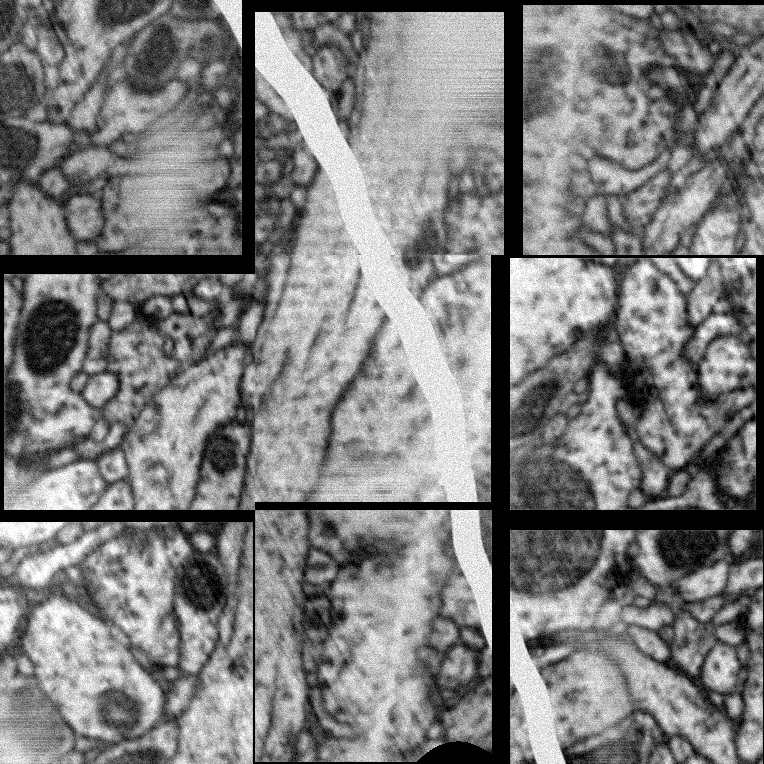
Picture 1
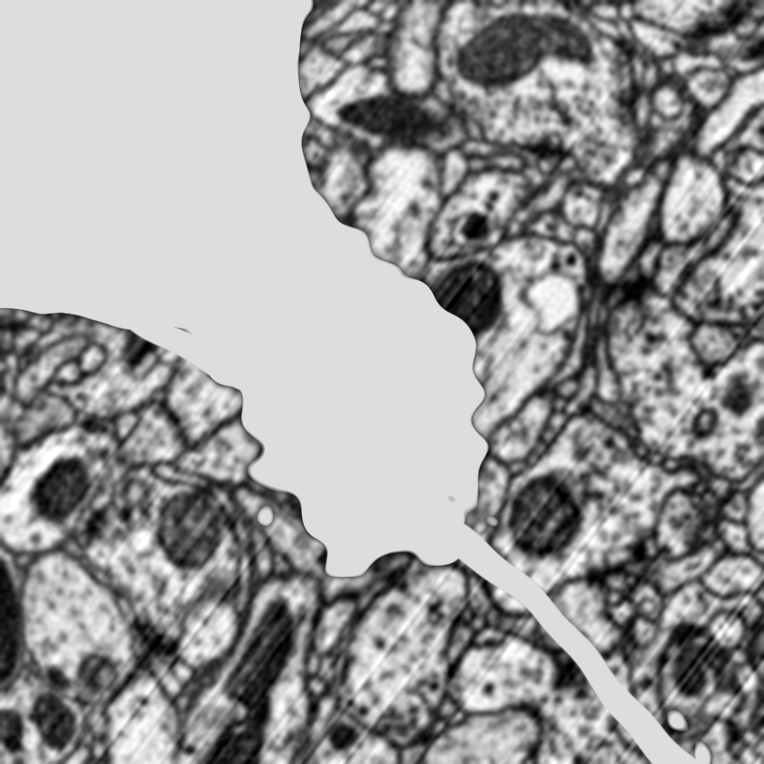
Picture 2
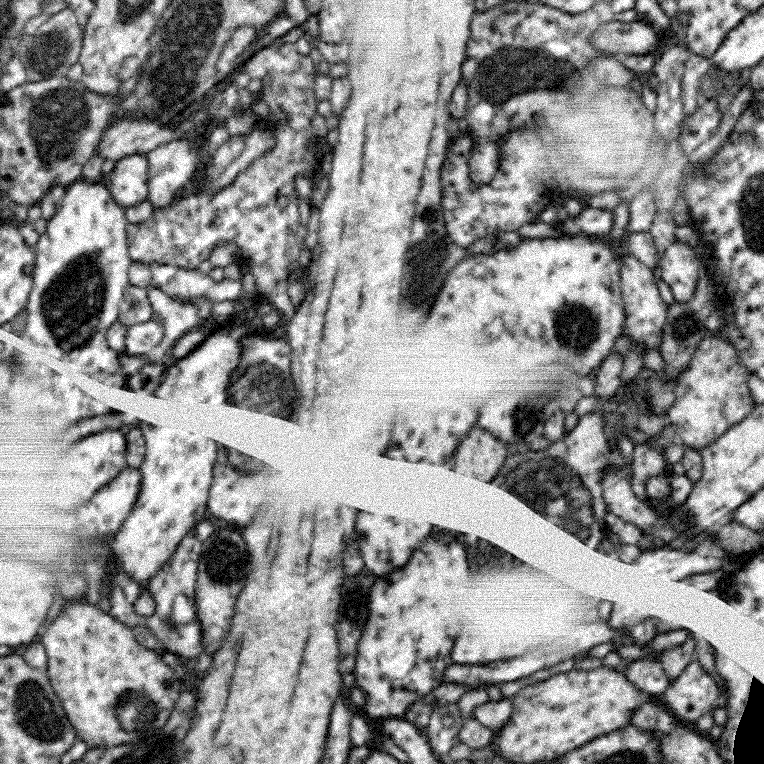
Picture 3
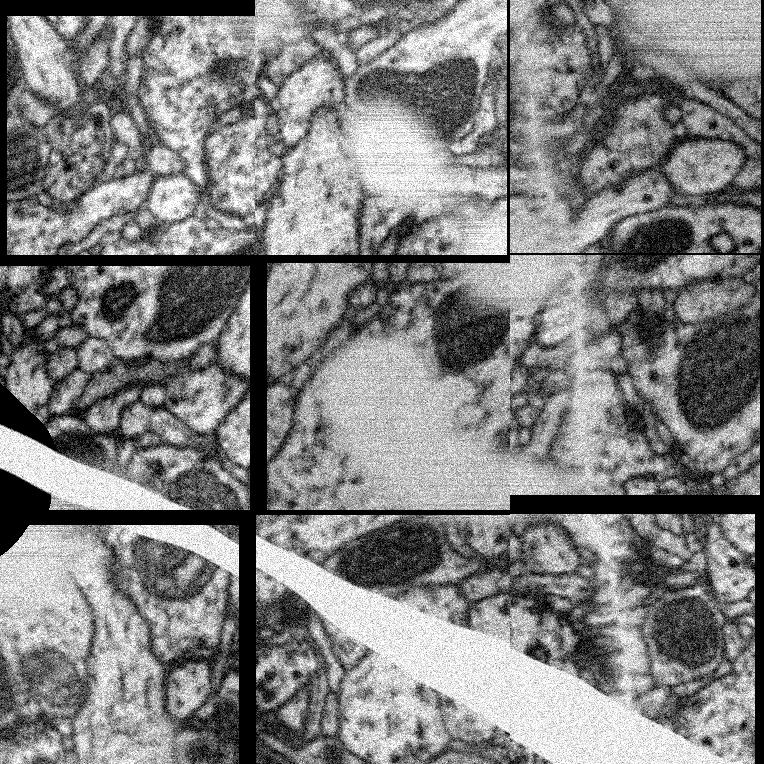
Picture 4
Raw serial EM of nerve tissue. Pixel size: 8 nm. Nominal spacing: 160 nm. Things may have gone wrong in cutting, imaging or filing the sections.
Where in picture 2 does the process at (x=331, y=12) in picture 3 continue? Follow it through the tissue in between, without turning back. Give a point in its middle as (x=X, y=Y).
(x=318, y=71)

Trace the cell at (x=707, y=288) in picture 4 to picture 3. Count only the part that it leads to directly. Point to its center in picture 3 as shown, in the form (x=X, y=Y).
(x=714, y=392)

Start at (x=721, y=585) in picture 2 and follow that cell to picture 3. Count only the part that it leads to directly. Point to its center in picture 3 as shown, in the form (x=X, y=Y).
(x=663, y=566)

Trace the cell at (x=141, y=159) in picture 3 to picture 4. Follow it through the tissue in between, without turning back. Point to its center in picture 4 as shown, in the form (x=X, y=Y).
(x=176, y=198)

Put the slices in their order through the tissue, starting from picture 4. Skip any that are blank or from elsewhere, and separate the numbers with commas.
4, 2, 1, 3

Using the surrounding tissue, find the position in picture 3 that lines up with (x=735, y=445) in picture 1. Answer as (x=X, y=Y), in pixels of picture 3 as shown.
(x=728, y=455)

